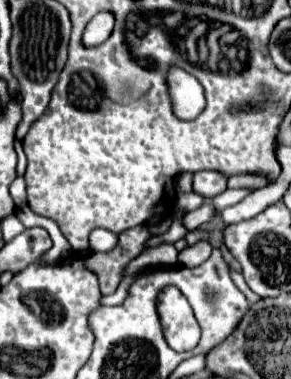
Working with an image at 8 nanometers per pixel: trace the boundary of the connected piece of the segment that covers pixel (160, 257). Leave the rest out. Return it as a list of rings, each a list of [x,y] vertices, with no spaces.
[[[158,244],[142,252],[142,256],[138,256],[138,260],[134,260],[130,268],[126,268],[126,276],[150,266],[176,266],[176,264],[178,264],[178,250],[174,248],[174,244]]]

